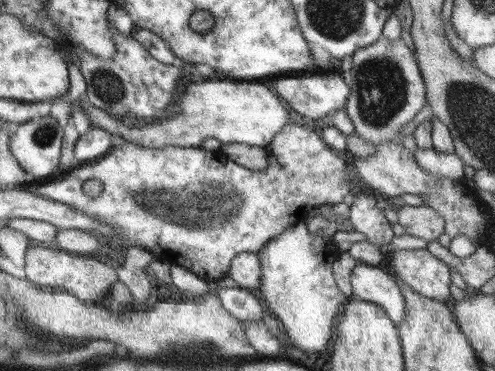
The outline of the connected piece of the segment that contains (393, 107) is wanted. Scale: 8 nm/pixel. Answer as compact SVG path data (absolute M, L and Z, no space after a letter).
M385 36L352 55L350 78L346 78L350 92L345 107L355 134L362 140L374 146L396 141L396 136L423 109L425 82L416 61L403 39L391 40Z

